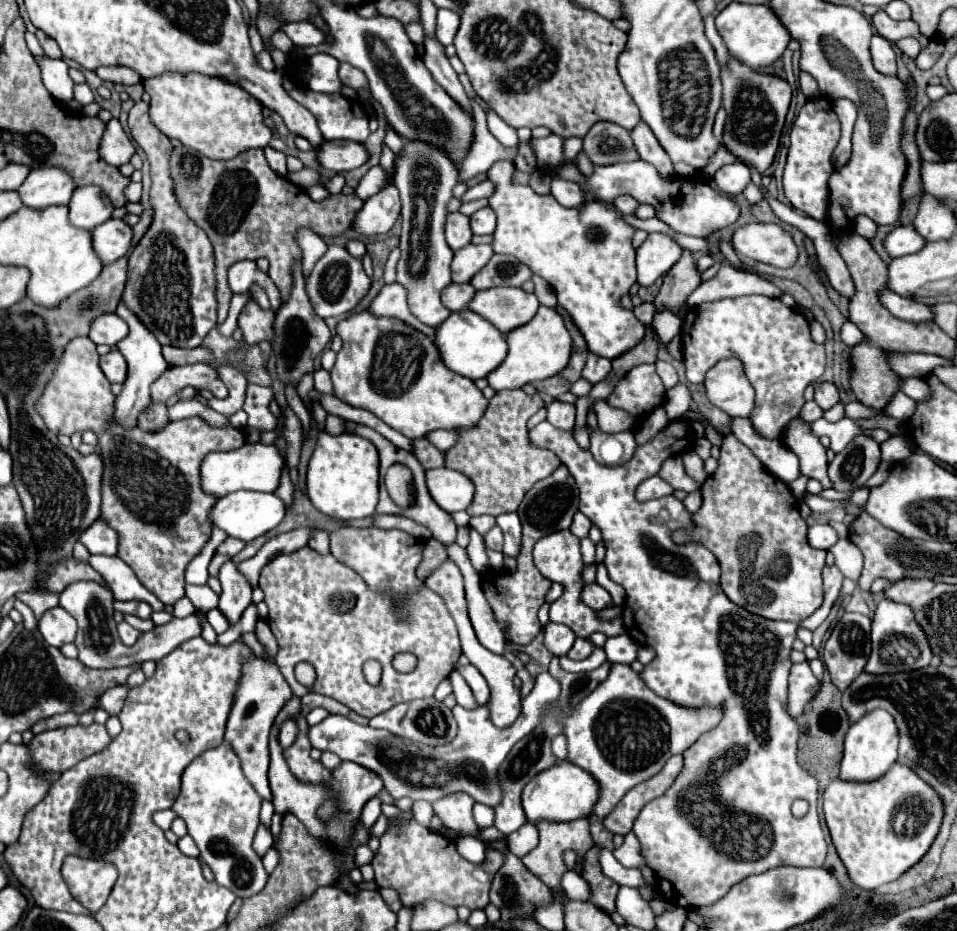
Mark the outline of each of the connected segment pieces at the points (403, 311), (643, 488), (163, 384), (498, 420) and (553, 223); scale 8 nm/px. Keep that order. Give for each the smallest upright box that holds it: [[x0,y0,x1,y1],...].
[[369,283,435,343],[637,477,675,501],[151,363,227,401],[445,389,561,515],[487,161,645,359]]

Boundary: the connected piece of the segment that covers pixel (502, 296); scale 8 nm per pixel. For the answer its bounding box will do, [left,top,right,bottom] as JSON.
[467,287,539,333]

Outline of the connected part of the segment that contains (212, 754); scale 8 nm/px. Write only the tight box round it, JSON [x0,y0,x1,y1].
[173,743,269,899]

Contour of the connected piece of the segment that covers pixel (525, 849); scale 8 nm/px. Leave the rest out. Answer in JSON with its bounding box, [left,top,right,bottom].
[507,823,537,857]

